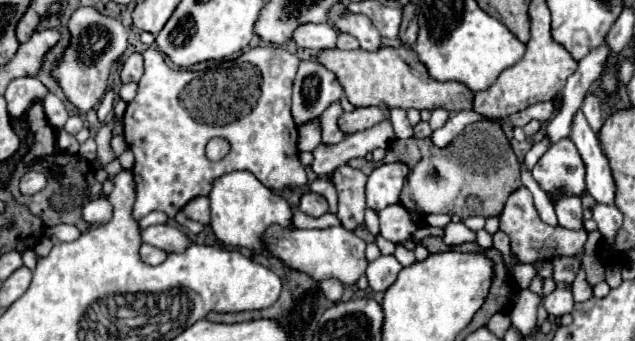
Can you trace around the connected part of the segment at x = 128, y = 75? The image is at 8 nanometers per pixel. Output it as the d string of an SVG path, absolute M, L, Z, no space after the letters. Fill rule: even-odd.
M130 54L122 66L122 72L120 72L120 80L122 84L128 84L128 82L138 82L142 78L142 72L144 72L144 60L142 60L142 54Z

